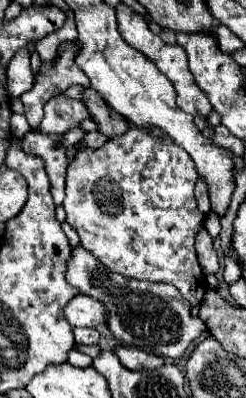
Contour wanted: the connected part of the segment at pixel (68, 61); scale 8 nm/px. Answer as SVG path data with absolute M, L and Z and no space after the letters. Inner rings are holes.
M75 41L61 43L59 47L59 59L51 65L41 65L41 73L35 77L35 87L21 95L21 101L25 105L25 117L29 121L31 129L37 129L43 119L43 105L57 95L59 91L65 91L71 85L83 85L89 87L87 75L73 63L77 51Z

